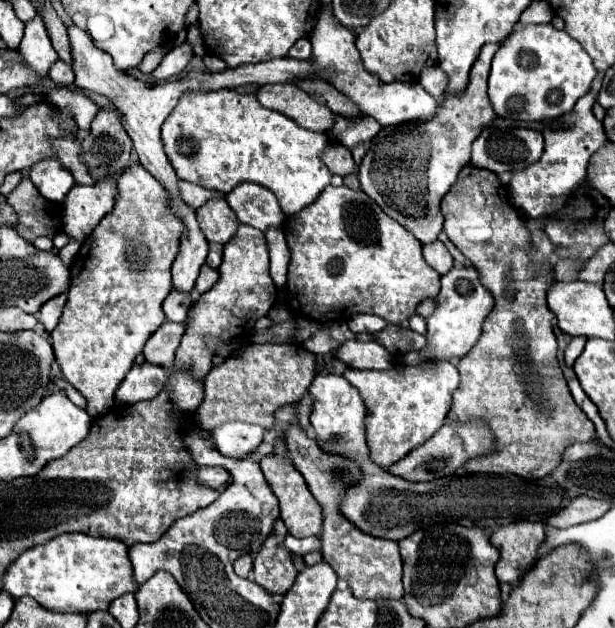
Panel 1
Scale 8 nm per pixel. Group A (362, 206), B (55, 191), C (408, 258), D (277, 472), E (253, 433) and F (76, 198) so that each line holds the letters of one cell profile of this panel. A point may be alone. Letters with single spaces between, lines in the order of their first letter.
A C
B
D
E
F

